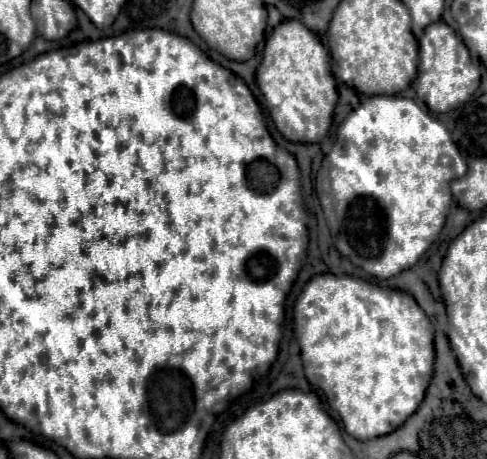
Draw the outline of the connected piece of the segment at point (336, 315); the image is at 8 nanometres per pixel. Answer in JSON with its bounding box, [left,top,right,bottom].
[294,273,434,441]

